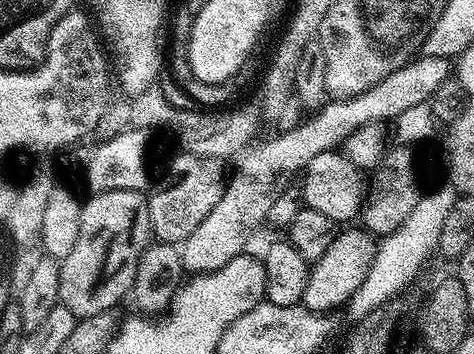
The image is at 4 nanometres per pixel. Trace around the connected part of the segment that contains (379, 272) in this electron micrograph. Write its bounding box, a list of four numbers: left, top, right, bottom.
[346,185,458,323]

